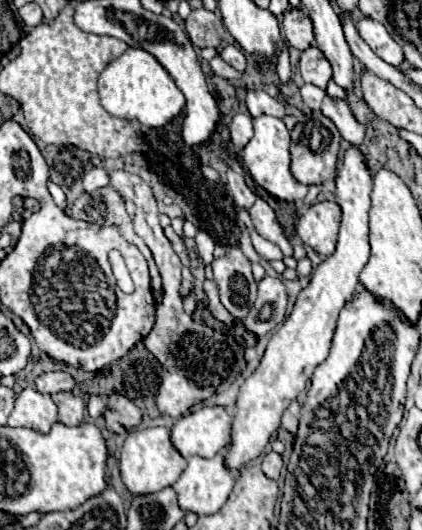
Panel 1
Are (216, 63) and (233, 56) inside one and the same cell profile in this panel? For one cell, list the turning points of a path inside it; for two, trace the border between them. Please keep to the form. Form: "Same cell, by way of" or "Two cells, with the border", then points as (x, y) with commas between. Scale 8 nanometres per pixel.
Two cells, with the border (219, 56), (221, 56), (221, 58), (227, 64), (229, 64), (229, 66), (232, 66), (235, 70), (237, 70), (237, 72), (244, 74)

